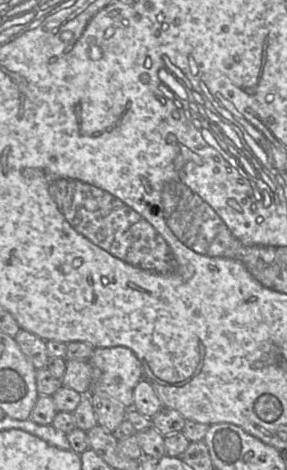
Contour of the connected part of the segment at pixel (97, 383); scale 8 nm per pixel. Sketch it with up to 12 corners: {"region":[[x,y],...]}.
{"region":[[127,347],[95,348],[90,393],[133,408],[142,365]]}

